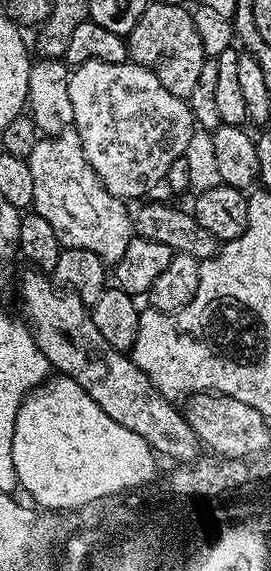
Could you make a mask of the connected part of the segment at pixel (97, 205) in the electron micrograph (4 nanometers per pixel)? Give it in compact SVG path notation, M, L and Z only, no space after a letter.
M73 126L65 127L58 135L39 138L28 162L32 169L33 210L44 217L48 225L52 225L52 230L63 248L88 249L107 265L118 263L120 257L124 257L124 249L128 249L131 239L135 238L132 215L129 210L126 212L127 204L123 200L104 189L92 165L88 165L88 157L84 157L84 147L80 145L80 137Z

